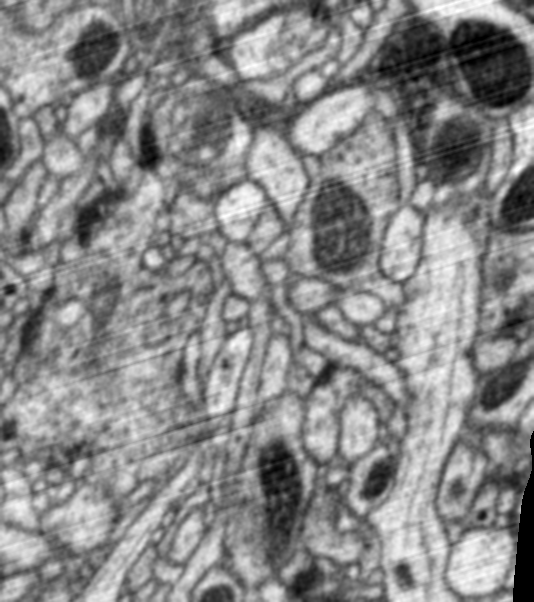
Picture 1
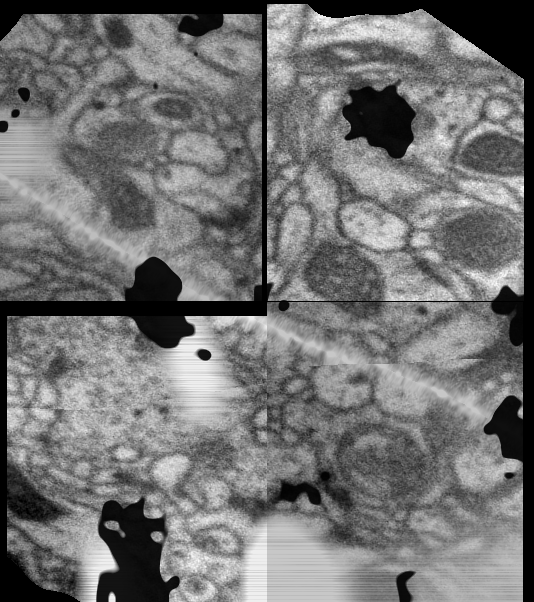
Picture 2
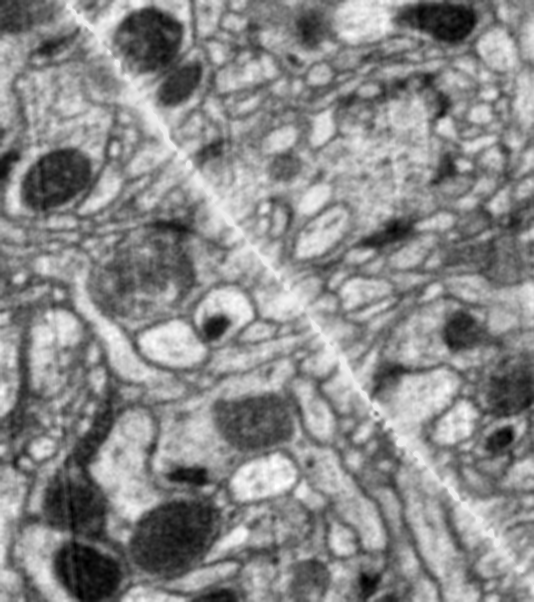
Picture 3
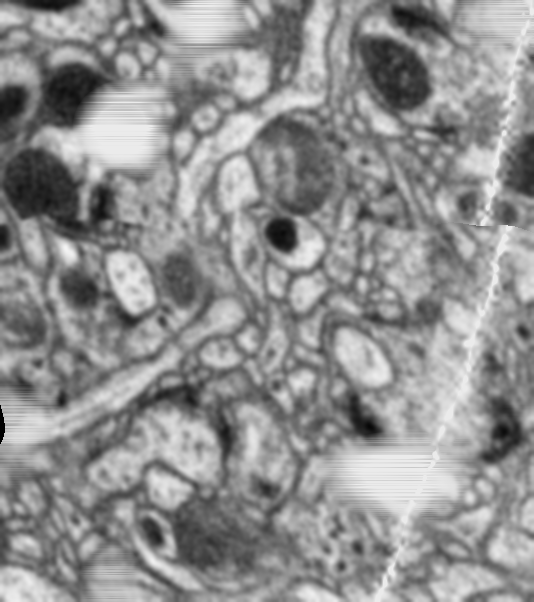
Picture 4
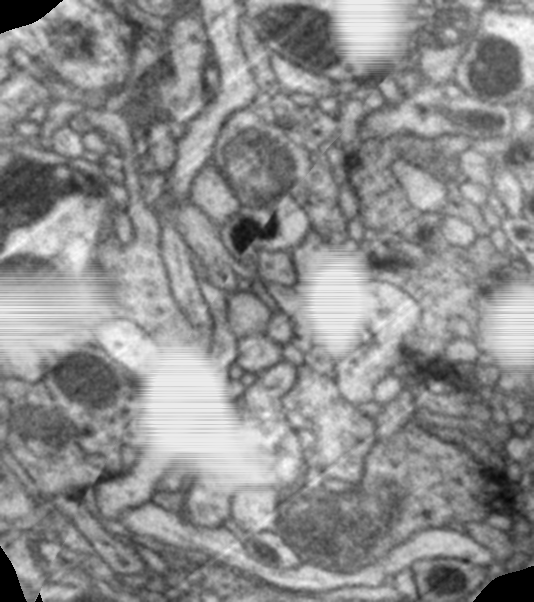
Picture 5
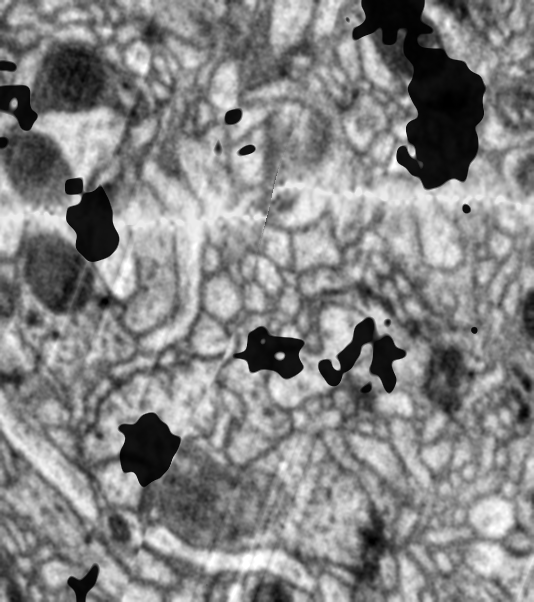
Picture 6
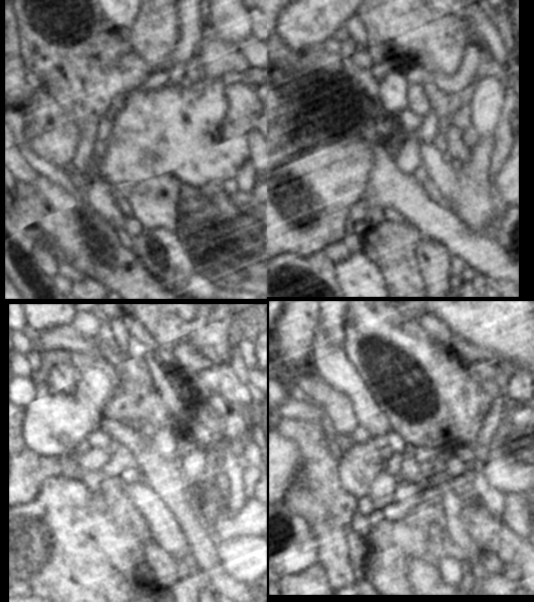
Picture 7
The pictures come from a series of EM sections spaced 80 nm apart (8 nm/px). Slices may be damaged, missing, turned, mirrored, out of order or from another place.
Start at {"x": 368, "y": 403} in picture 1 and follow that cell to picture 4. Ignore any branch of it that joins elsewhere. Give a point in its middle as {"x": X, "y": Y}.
{"x": 165, "y": 491}

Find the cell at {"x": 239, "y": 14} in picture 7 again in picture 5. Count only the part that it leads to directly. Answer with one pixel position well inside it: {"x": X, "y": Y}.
{"x": 247, "y": 316}

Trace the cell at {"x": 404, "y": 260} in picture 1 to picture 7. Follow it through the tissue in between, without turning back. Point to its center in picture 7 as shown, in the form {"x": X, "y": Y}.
{"x": 364, "y": 289}

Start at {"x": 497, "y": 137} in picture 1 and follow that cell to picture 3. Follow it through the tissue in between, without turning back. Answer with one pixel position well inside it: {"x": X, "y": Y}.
{"x": 198, "y": 579}

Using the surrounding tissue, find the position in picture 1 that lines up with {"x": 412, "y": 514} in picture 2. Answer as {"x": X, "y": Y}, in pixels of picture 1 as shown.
{"x": 174, "y": 73}

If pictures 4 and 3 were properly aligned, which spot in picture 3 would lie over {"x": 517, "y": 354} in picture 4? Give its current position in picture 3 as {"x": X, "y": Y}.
{"x": 342, "y": 78}

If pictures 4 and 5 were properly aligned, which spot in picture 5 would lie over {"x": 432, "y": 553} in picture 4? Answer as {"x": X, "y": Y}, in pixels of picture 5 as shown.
{"x": 528, "y": 473}

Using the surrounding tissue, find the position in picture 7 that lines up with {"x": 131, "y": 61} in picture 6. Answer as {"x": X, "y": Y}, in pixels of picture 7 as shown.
{"x": 385, "y": 89}

